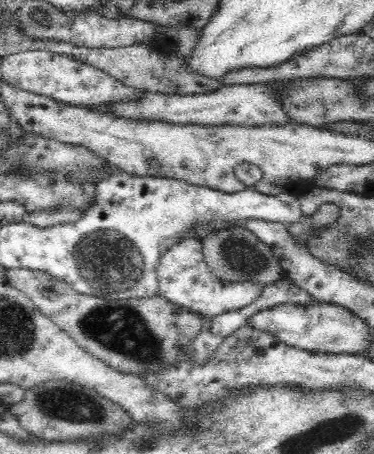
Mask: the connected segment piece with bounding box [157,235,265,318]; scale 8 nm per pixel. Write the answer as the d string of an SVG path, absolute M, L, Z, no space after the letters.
M186 236L170 244L160 257L157 266L159 291L171 303L178 304L190 311L196 311L204 318L210 318L229 310L245 307L258 300L265 285L256 280L224 281L208 267L203 253L203 242L196 236Z

